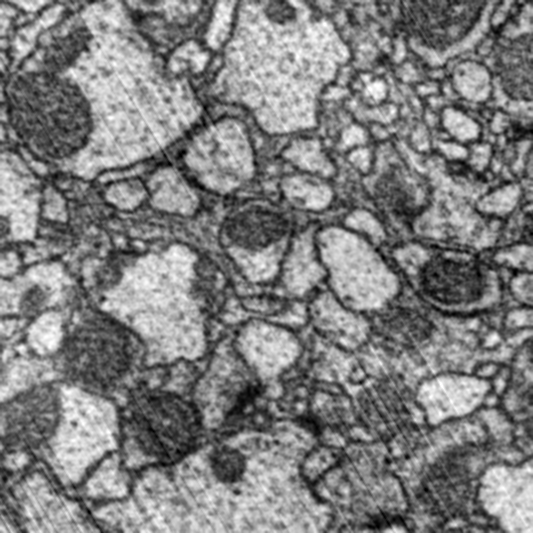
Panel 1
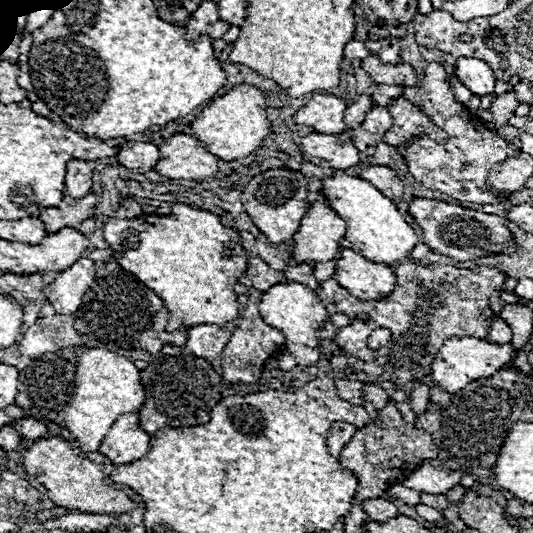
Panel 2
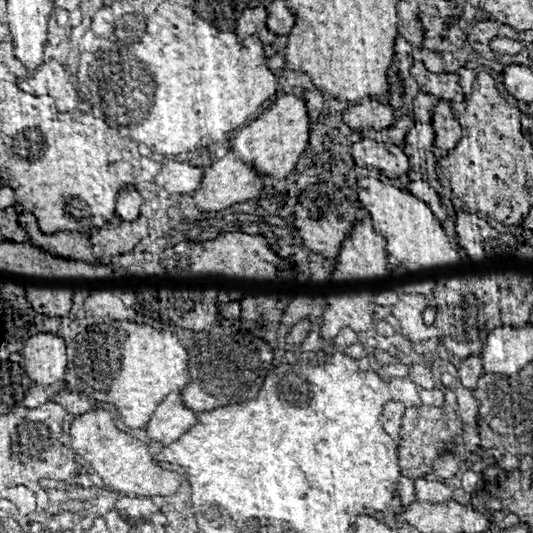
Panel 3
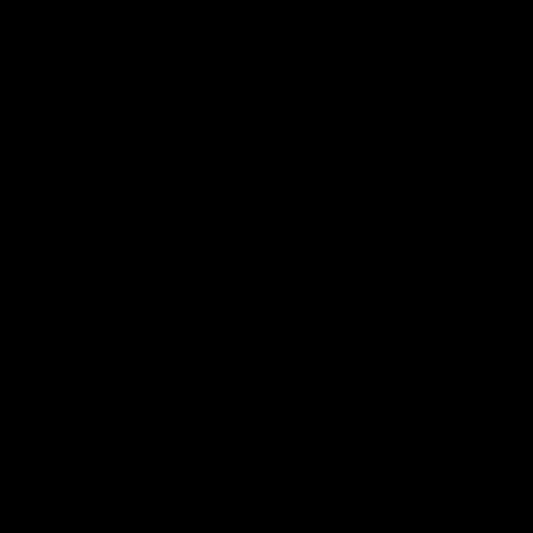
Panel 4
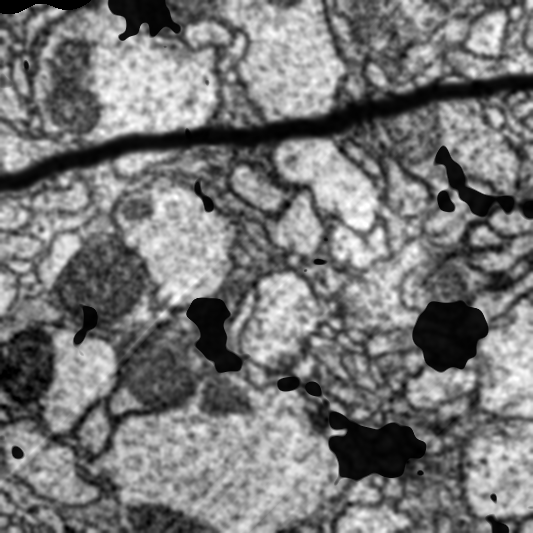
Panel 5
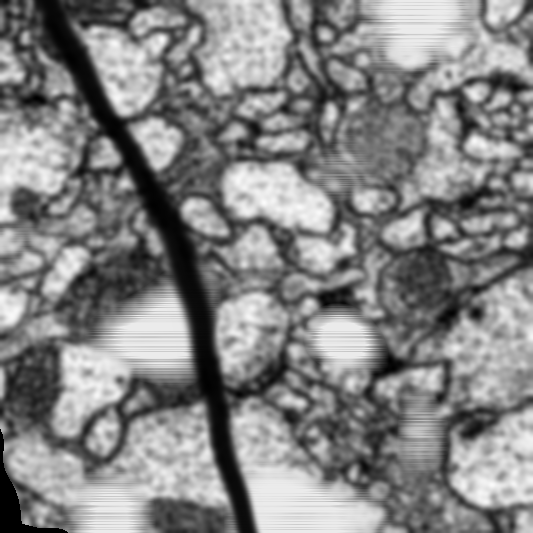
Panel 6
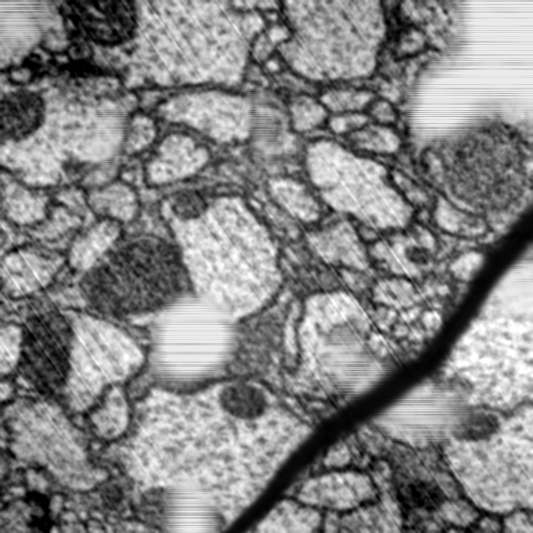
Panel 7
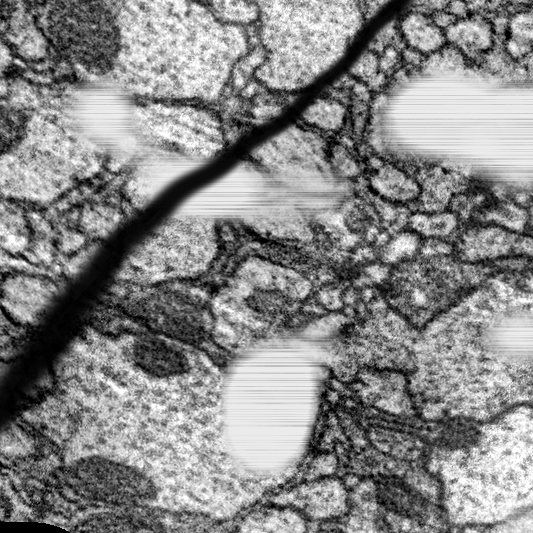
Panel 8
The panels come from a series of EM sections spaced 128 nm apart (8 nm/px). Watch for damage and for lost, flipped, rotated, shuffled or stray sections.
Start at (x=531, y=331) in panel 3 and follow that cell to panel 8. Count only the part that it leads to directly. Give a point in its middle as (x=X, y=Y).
(x=388, y=391)

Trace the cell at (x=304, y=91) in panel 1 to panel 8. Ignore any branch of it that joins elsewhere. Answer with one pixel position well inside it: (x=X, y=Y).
(x=306, y=14)

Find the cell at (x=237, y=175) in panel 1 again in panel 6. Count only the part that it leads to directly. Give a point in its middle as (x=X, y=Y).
(x=148, y=145)

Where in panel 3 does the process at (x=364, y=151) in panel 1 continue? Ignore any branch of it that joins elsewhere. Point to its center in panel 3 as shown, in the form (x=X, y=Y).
(x=421, y=136)

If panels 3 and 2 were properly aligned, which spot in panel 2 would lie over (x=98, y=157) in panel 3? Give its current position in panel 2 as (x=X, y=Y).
(x=47, y=146)

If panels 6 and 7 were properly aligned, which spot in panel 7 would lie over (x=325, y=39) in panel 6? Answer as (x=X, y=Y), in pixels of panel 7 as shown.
(x=423, y=47)

